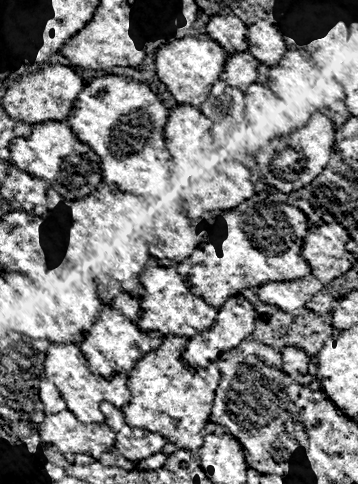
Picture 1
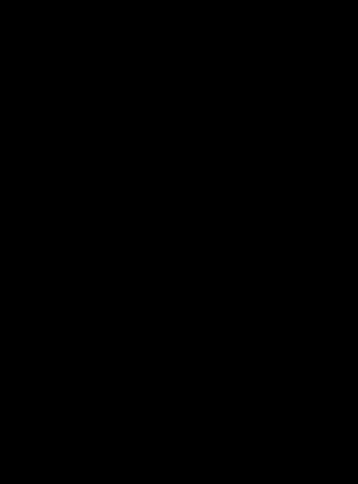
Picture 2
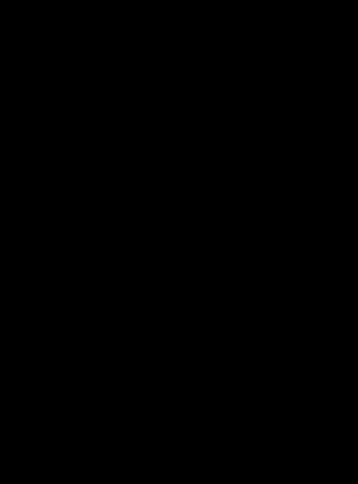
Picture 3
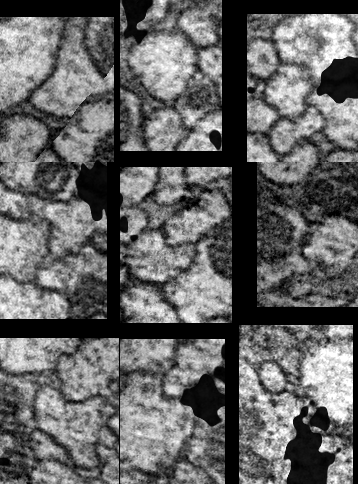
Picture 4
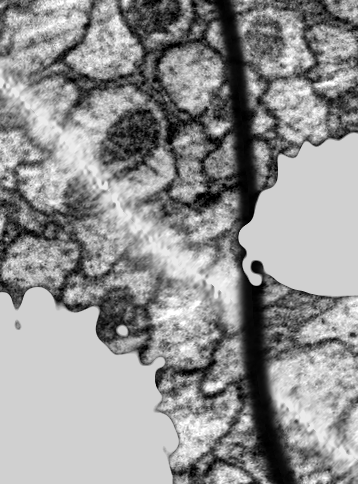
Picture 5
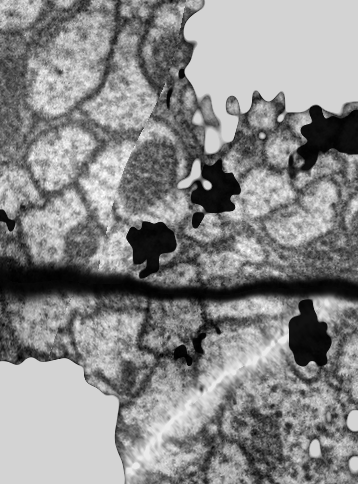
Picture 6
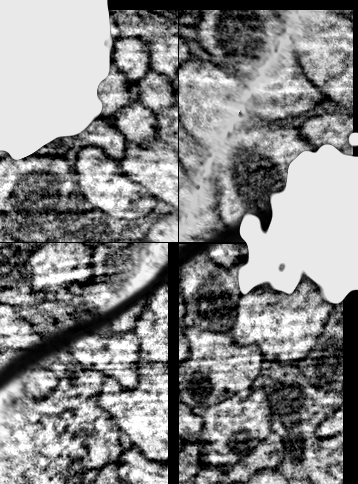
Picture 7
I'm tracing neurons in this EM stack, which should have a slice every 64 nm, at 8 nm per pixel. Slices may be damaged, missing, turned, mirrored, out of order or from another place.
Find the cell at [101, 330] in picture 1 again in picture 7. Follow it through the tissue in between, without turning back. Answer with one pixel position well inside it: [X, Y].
[216, 368]

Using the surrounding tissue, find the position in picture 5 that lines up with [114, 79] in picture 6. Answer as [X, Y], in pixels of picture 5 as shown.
[98, 32]

